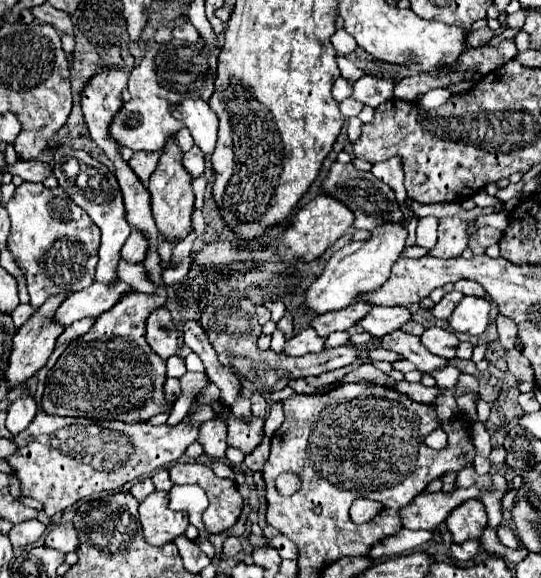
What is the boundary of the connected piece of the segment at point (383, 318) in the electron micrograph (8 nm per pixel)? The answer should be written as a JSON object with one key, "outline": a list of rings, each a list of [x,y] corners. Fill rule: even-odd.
{"outline":[[[376,306],[372,308],[364,318],[360,318],[356,322],[356,326],[360,326],[364,332],[372,334],[372,336],[384,336],[384,334],[390,334],[392,330],[398,330],[402,328],[404,322],[410,320],[410,310],[408,308],[382,308],[382,306]]]}

